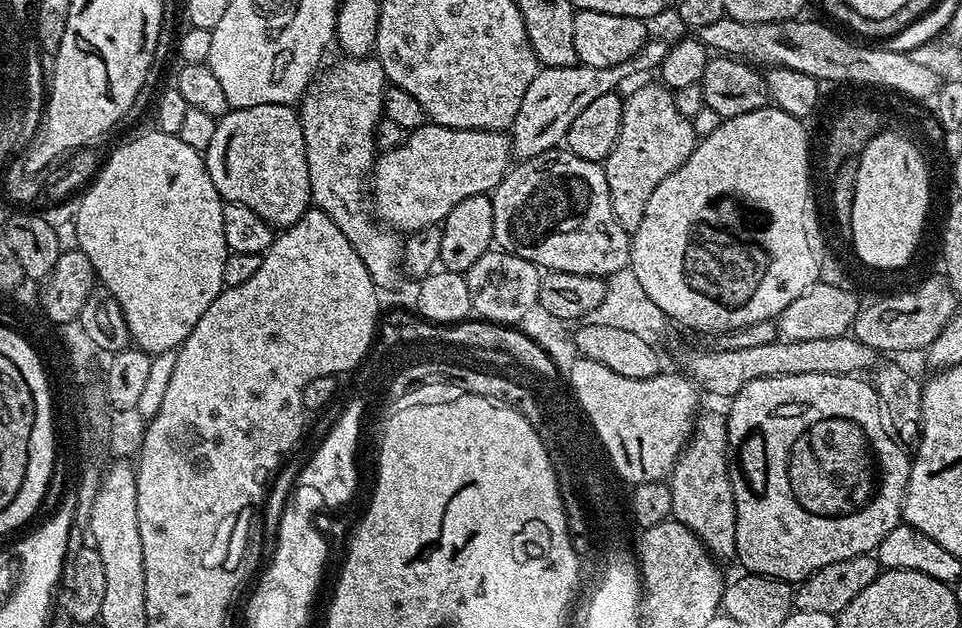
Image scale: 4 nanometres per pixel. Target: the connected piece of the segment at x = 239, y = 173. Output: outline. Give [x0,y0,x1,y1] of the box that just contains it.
[203,104,312,229]

